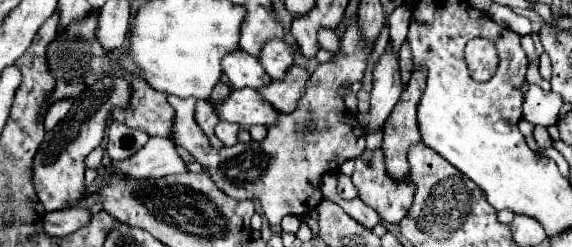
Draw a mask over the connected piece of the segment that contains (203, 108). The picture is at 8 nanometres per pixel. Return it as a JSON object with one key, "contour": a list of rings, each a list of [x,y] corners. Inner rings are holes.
{"contour":[[[198,100],[198,102],[196,102],[194,120],[196,120],[196,124],[200,124],[202,132],[206,132],[206,136],[208,136],[208,140],[210,140],[210,144],[212,144],[214,148],[222,148],[222,146],[224,146],[224,144],[214,136],[214,126],[218,124],[218,118],[216,118],[216,114],[214,114],[214,108],[208,104],[208,100]]]}

